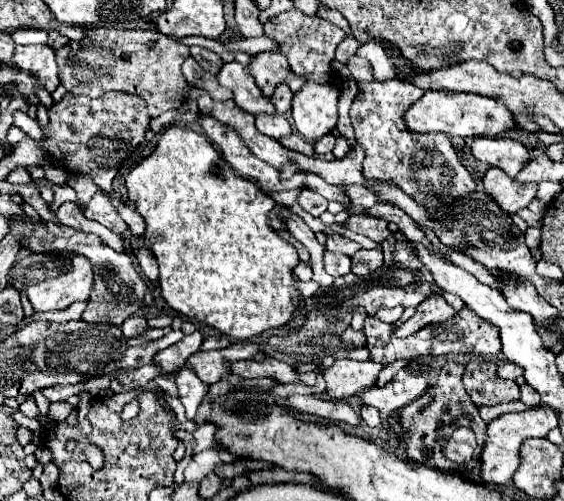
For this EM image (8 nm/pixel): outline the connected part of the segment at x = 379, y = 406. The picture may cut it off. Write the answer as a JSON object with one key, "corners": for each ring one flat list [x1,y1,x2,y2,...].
{"corners":[[407,367,401,369,387,385,367,389,359,395,363,405,371,405,381,413,381,419,385,421,391,411,403,409,413,399,417,399,429,385,429,373,423,367,419,373,409,371]]}

